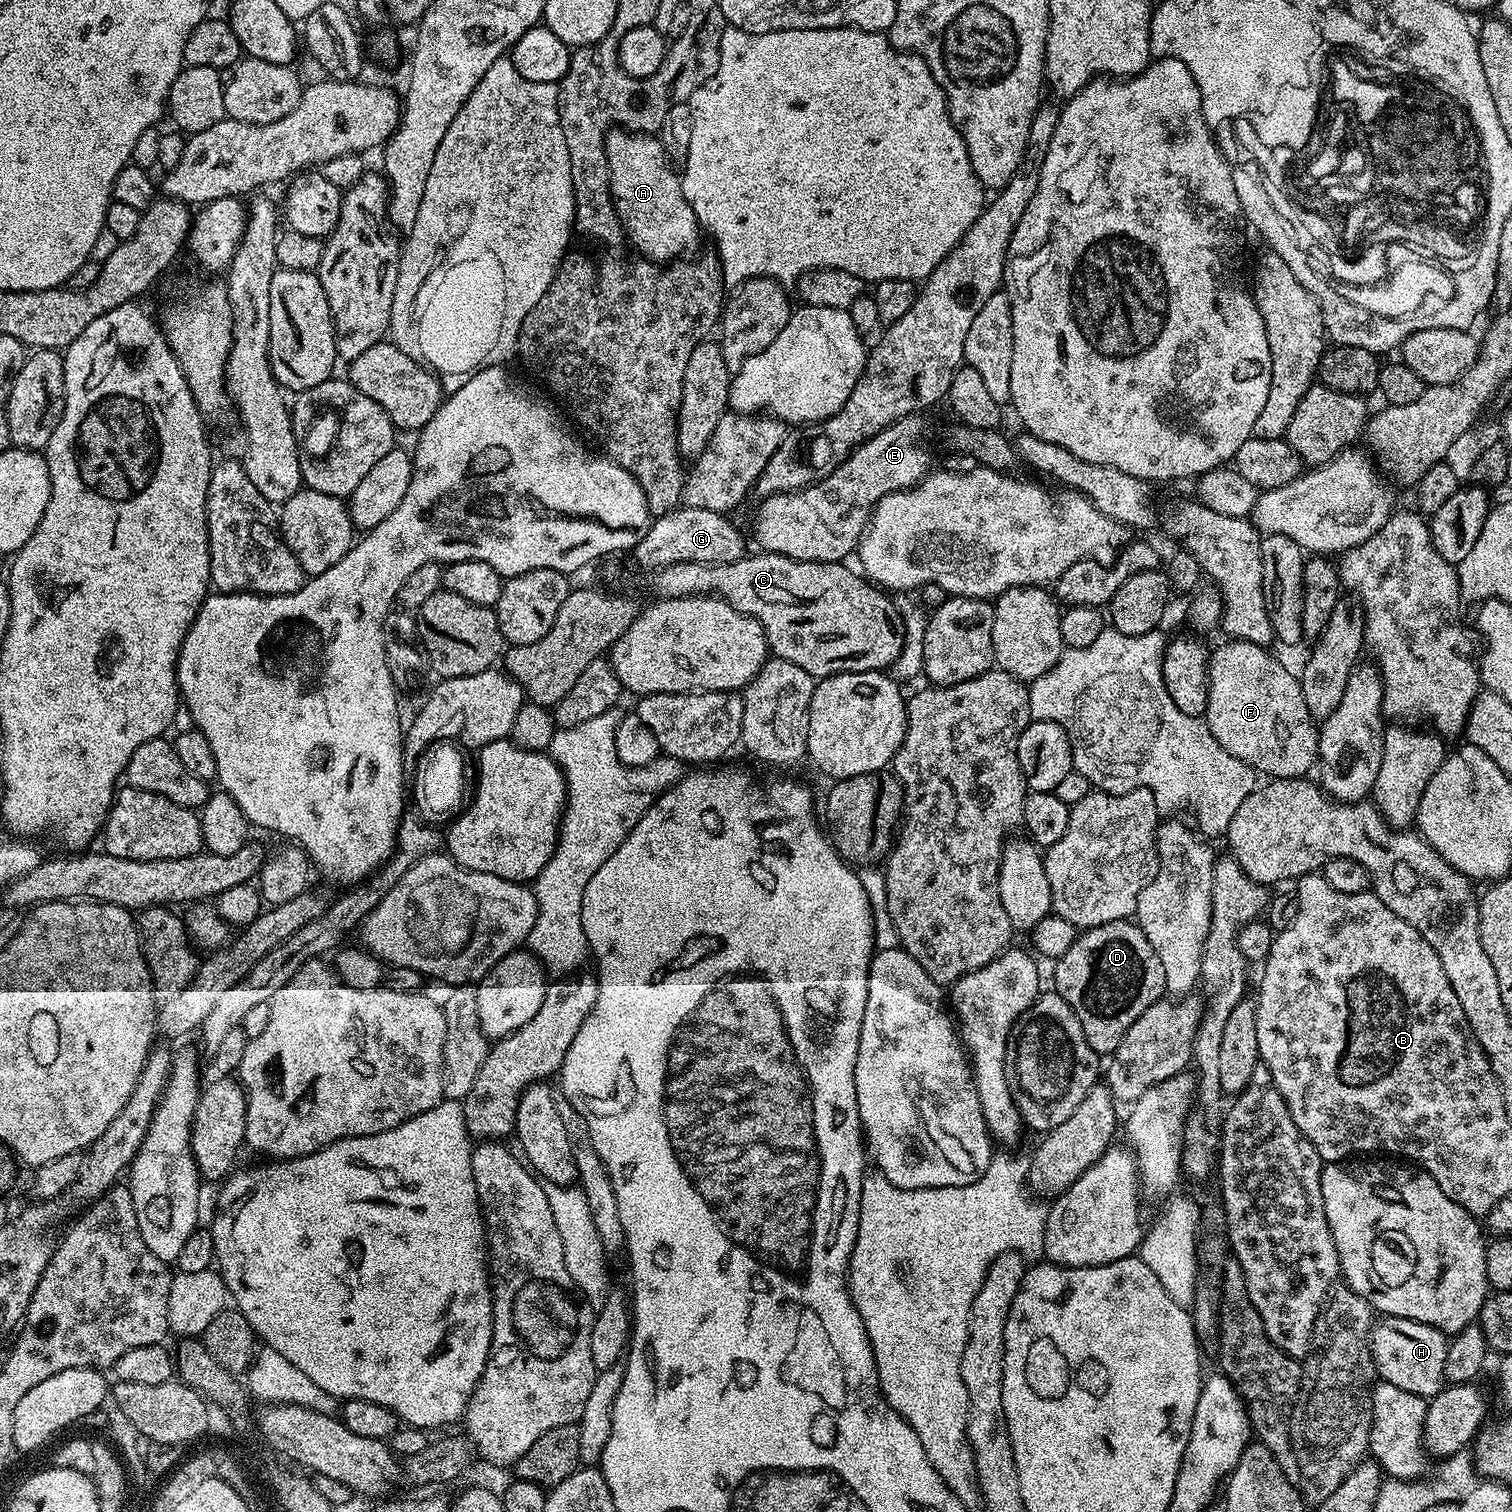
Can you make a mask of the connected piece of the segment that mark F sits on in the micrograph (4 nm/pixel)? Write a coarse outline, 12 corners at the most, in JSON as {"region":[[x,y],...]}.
{"region":[[1231,638],[1208,657],[1218,746],[1307,777],[1318,724],[1297,673]]}

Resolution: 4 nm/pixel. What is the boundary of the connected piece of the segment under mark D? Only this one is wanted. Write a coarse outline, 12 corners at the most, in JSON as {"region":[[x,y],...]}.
{"region":[[1131,919],[1083,929],[1054,991],[1110,1054],[1166,996]]}

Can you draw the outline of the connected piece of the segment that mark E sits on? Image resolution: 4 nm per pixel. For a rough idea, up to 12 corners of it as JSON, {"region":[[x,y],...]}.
{"region":[[923,415],[759,501],[765,552],[847,561],[876,504],[933,467]]}

